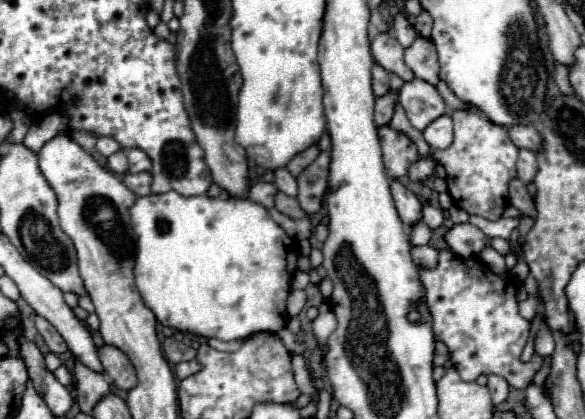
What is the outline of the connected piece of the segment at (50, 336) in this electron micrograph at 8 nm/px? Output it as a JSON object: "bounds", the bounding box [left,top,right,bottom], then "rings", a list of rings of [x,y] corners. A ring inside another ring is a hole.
{"bounds":[35,316,69,354],"rings":[[[37,316],[37,320],[35,320],[35,326],[37,326],[37,330],[39,330],[39,334],[43,336],[43,340],[45,340],[45,344],[49,346],[49,350],[53,352],[53,354],[63,354],[63,352],[67,352],[69,348],[67,348],[67,344],[65,344],[65,340],[61,338],[61,334],[45,320],[45,318],[41,318],[41,316]]]}

